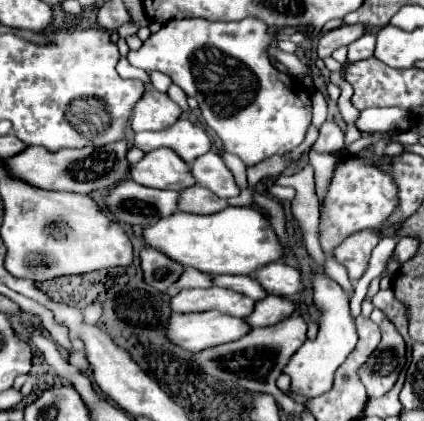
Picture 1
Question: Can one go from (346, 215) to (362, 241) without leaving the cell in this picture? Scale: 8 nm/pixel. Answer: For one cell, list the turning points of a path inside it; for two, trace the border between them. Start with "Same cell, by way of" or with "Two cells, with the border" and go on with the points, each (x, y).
Two cells, with the border (332, 253), (333, 250), (337, 248), (337, 246), (340, 246), (346, 239), (348, 239), (349, 236), (352, 236), (357, 232), (365, 230), (379, 232)

